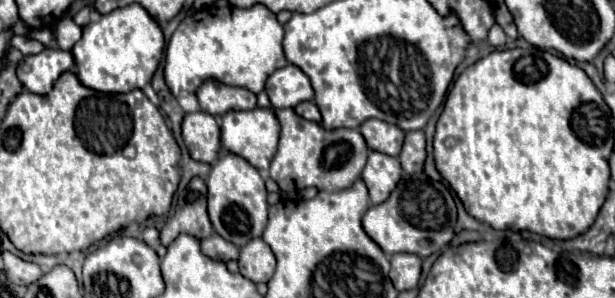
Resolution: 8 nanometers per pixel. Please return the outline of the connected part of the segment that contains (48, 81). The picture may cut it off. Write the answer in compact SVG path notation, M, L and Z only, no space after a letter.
M48 48L36 56L26 56L18 66L20 82L34 94L48 94L62 72L74 66L72 52Z

